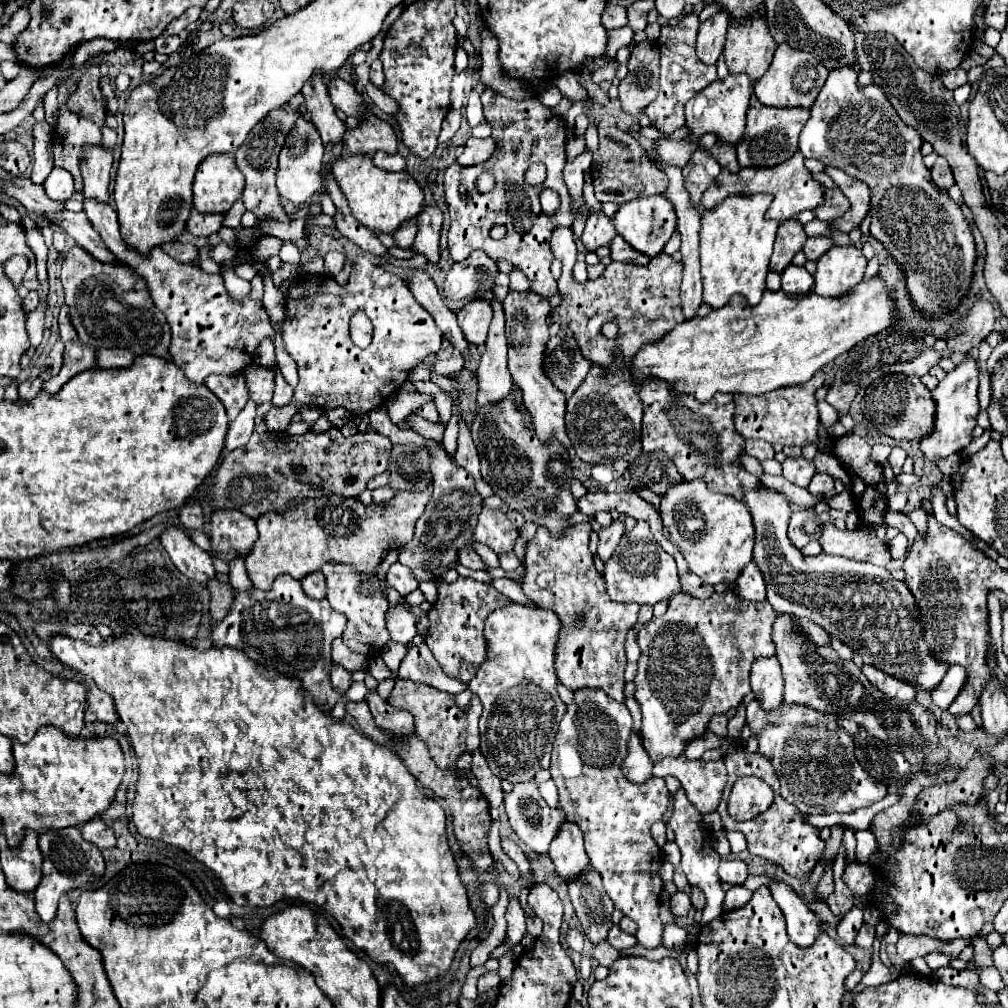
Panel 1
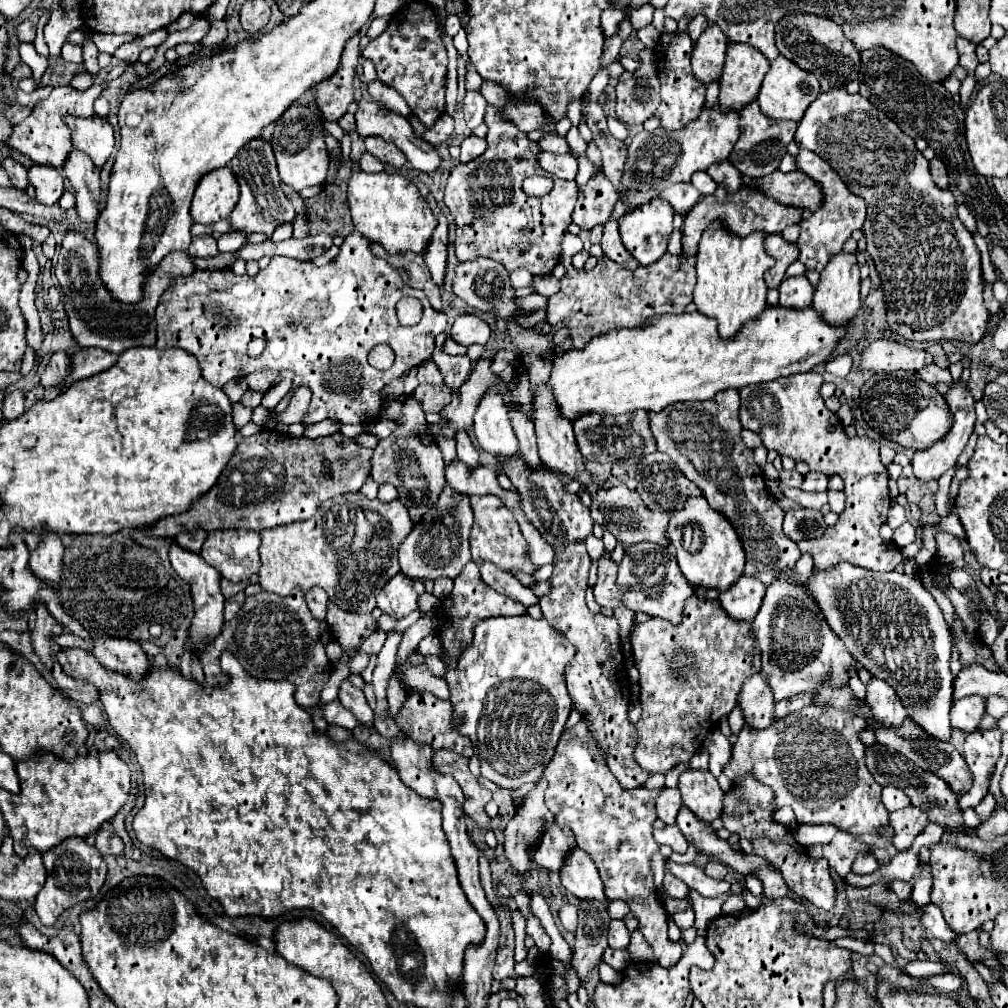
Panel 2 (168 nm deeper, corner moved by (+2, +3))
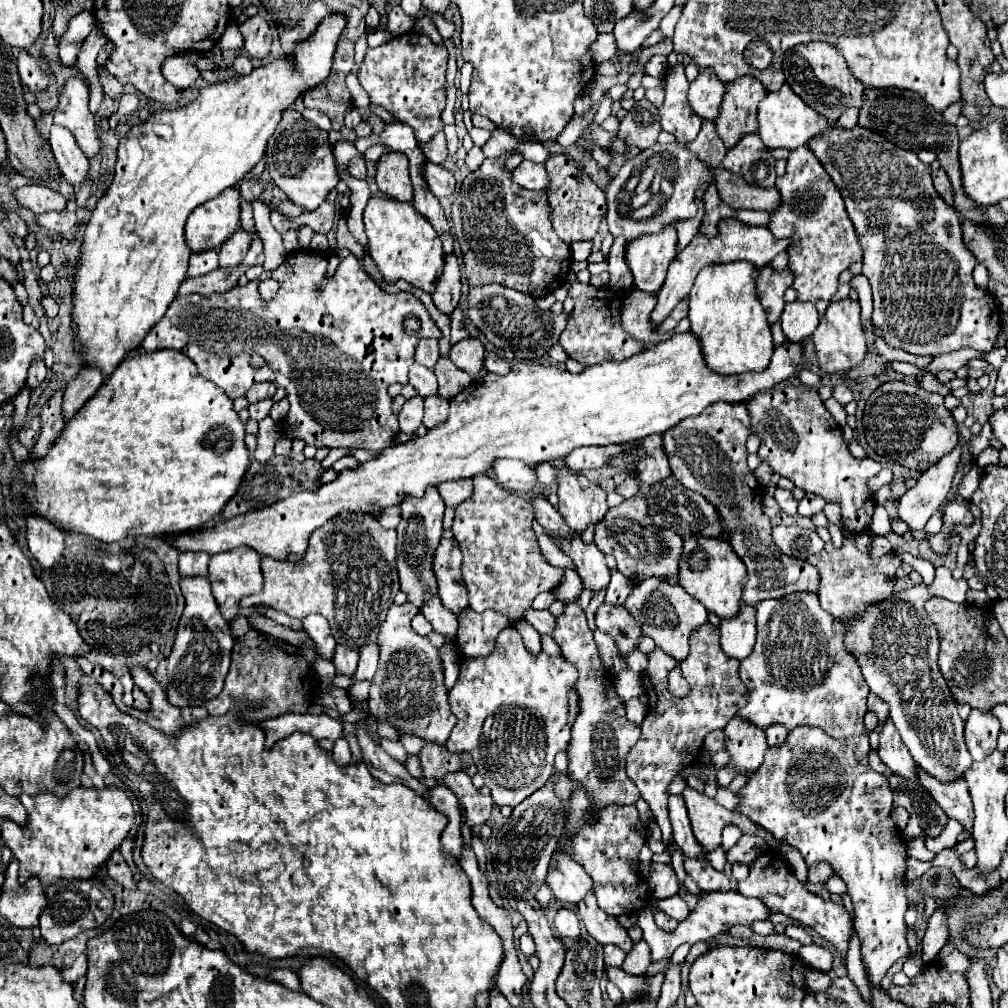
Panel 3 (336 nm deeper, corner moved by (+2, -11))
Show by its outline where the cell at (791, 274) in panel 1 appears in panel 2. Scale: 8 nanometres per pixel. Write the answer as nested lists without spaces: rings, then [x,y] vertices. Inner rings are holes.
[[[806,276],[786,278],[780,284],[778,292],[780,292],[780,306],[792,308],[792,310],[808,308],[812,302],[812,296],[814,296],[814,288]]]

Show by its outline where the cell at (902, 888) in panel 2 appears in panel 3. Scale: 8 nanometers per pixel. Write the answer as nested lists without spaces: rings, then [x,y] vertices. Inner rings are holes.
[[[794,728],[788,732],[788,738],[780,746],[770,746],[766,750],[764,762],[758,770],[744,774],[748,782],[736,792],[740,806],[734,812],[748,816],[754,824],[770,830],[778,840],[784,840],[800,850],[806,866],[812,866],[814,862],[832,864],[834,872],[848,886],[848,896],[852,898],[856,912],[854,930],[862,940],[862,960],[870,972],[870,980],[878,986],[886,970],[910,952],[904,922],[904,914],[908,910],[908,898],[904,890],[908,852],[900,830],[890,818],[890,786],[886,776],[870,768],[868,752],[868,736],[846,738],[842,744],[842,740],[822,732],[822,728]]]

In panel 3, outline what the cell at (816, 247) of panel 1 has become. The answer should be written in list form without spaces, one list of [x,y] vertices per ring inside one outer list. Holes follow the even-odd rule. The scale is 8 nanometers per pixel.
[[[808,146],[796,148],[790,154],[786,174],[776,180],[776,188],[780,190],[782,206],[772,214],[768,228],[776,238],[792,240],[788,248],[788,268],[794,272],[792,288],[798,292],[798,300],[804,302],[830,300],[838,288],[840,272],[862,260],[862,248],[844,200]]]

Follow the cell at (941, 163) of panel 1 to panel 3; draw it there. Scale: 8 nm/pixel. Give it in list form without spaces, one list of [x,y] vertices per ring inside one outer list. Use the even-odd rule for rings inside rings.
[[[940,168],[940,170],[932,170],[932,180],[934,180],[934,188],[936,192],[944,198],[944,202],[948,206],[954,206],[954,200],[952,200],[952,186],[950,186],[950,180],[946,176],[946,172]]]

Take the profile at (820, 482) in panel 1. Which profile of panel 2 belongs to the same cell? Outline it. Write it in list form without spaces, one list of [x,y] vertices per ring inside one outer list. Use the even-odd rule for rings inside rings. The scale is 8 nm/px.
[[[810,472],[806,478],[804,478],[804,482],[802,482],[802,490],[804,492],[822,492],[822,490],[826,490],[826,486],[828,486],[828,476],[824,476],[824,474],[818,474],[818,472]]]

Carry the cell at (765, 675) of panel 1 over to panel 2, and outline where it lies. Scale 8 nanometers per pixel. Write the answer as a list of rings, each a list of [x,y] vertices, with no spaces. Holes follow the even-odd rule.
[[[754,674],[744,682],[738,694],[738,706],[750,730],[764,730],[772,724],[774,698],[770,694],[770,686],[762,682],[760,674]]]

